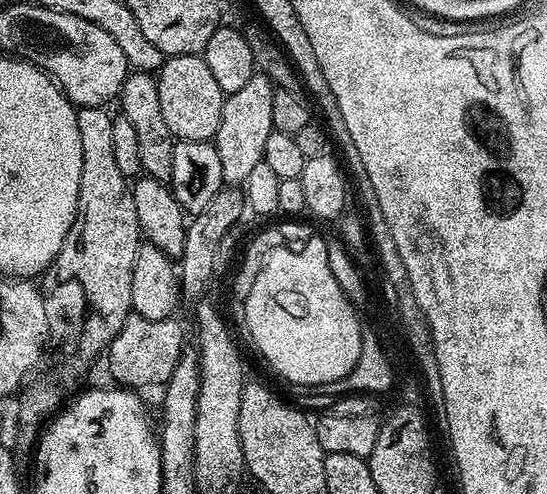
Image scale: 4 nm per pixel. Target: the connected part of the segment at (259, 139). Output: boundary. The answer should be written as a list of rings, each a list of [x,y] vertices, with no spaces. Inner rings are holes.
[[[255,72],[239,92],[228,95],[223,104],[223,116],[219,120],[219,128],[215,145],[219,152],[219,160],[223,164],[225,182],[231,186],[241,186],[247,176],[251,176],[251,165],[241,166],[241,154],[260,155],[263,144],[267,144],[267,136],[273,131],[271,120],[271,100],[275,87],[266,74]]]

